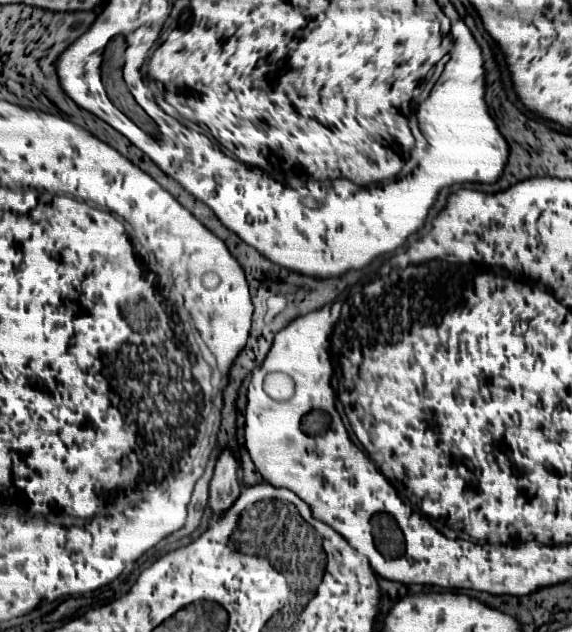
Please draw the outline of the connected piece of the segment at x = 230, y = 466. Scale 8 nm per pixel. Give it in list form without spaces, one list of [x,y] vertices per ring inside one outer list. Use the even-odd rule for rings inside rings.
[[[221,449],[215,465],[215,475],[211,479],[211,493],[209,493],[209,505],[215,515],[221,515],[227,511],[235,499],[241,493],[239,485],[239,461],[233,455],[231,449]]]

